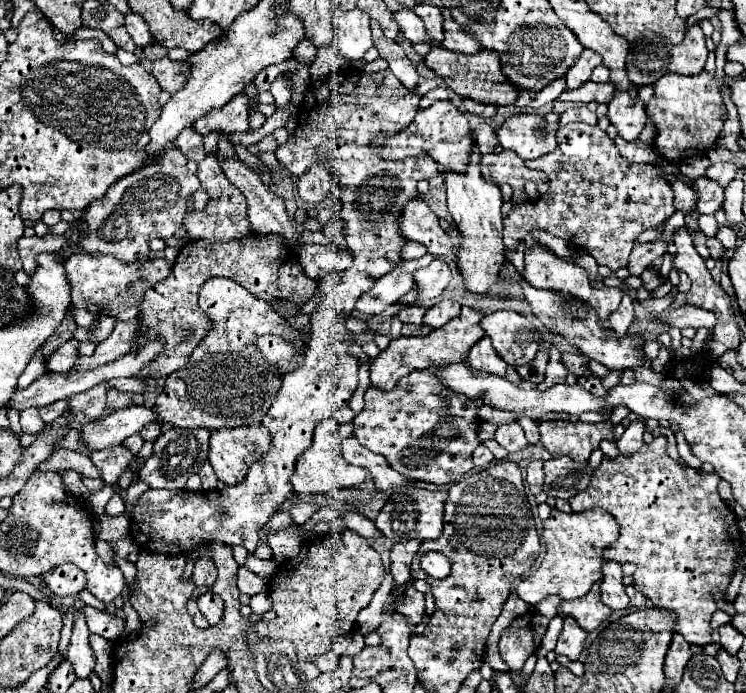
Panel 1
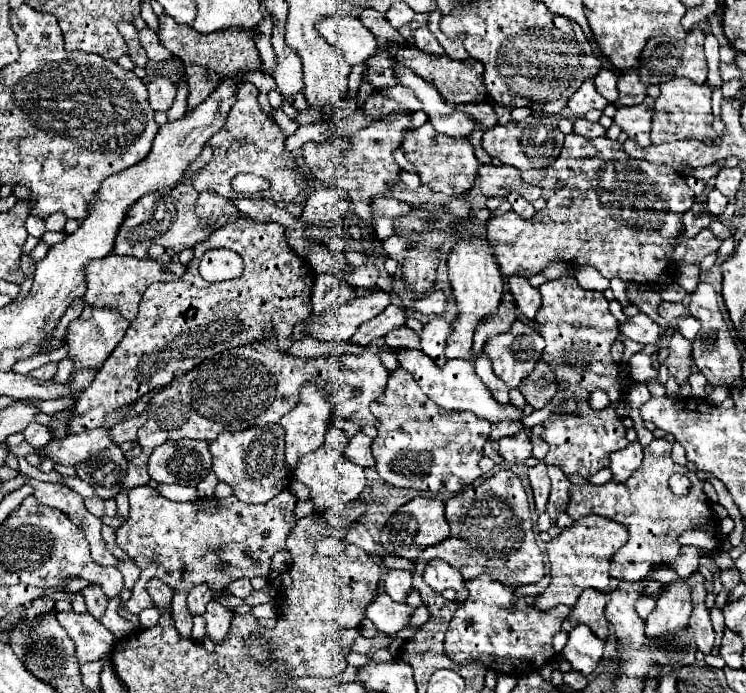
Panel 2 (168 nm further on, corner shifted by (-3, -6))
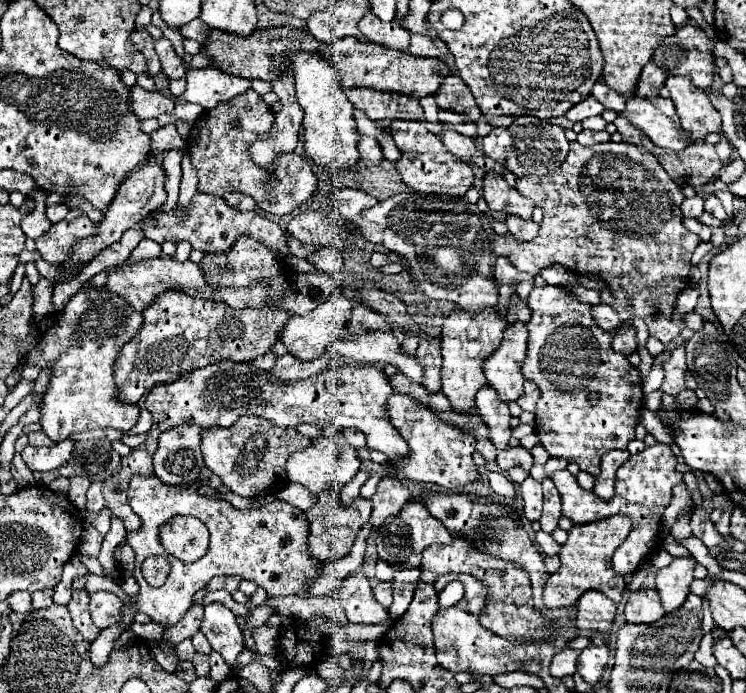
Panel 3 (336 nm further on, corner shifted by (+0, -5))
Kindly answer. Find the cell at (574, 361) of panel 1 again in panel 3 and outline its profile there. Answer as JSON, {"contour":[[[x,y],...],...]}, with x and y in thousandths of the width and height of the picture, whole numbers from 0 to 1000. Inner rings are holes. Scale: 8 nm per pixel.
{"contour":[[[753,413],[716,416],[708,427],[708,442],[713,444],[713,459],[705,468],[710,485],[700,540],[705,548],[716,551],[727,569],[718,583],[718,626],[737,658],[772,667],[777,678],[799,687],[804,681],[804,658],[823,646],[839,649],[842,638],[853,626],[850,620],[858,609],[863,583],[858,537],[842,522],[839,514],[820,505],[820,485],[799,470],[791,456],[791,442],[769,433]],[[794,566],[804,571],[802,583],[788,580]]]}

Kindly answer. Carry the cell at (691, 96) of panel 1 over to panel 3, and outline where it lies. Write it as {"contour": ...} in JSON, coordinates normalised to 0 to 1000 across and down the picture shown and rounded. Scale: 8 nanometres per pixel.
{"contour":[[[895,110],[893,127],[912,167],[912,179],[928,199],[944,199],[965,185],[965,162],[954,153],[949,136],[928,121],[920,110]]]}

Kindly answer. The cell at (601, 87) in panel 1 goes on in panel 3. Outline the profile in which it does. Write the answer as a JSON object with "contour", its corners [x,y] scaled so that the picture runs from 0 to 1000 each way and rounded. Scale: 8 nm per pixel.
{"contour":[[[869,89],[858,107],[858,115],[855,115],[855,124],[853,124],[853,133],[850,139],[855,141],[879,141],[885,127],[890,124],[893,118],[893,104],[879,92],[879,89]]]}

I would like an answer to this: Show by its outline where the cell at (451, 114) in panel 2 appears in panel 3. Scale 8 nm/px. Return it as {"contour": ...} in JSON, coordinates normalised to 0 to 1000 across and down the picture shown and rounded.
{"contour":[[[595,185],[595,190],[592,190],[590,199],[592,199],[595,211],[598,211],[609,225],[614,225],[617,231],[633,231],[633,228],[638,228],[638,225],[646,225],[646,219],[635,211],[633,199],[619,196],[619,193],[614,193],[614,190],[606,190],[603,185]]]}

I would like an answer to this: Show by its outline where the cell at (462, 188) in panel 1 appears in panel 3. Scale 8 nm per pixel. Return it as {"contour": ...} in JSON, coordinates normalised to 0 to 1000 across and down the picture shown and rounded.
{"contour":[[[609,447],[609,453],[603,453],[595,462],[595,473],[592,473],[592,491],[590,491],[590,502],[592,502],[592,569],[603,577],[603,586],[609,595],[617,597],[630,597],[638,583],[638,566],[651,557],[651,545],[646,537],[646,522],[670,499],[673,494],[673,479],[681,468],[676,462],[670,462],[670,453],[665,447],[649,447],[638,456],[630,456],[622,447]]]}

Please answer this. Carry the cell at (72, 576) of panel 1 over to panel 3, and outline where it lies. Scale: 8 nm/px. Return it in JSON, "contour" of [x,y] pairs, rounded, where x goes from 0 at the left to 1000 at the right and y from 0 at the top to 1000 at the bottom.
{"contour":[[[150,854],[121,857],[121,883],[131,906],[145,906],[153,900],[169,900],[164,889],[164,869]]]}

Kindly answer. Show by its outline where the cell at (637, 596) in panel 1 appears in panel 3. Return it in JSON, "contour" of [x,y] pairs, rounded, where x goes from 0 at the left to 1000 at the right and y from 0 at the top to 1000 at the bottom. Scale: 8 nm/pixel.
{"contour":[[[861,848],[842,860],[836,889],[847,900],[871,900],[890,889],[885,860],[879,848]]]}

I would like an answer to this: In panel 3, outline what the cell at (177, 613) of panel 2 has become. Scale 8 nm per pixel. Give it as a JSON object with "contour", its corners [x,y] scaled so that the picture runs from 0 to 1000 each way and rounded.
{"contour":[[[249,921],[244,929],[239,929],[236,932],[236,944],[239,944],[239,949],[241,952],[257,952],[257,947],[260,947],[260,932],[257,932],[257,926],[255,926],[255,921]]]}

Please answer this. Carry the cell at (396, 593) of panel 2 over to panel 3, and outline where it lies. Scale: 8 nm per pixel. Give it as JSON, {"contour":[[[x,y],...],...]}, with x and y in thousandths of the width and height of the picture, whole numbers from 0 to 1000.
{"contour":[[[507,840],[507,846],[499,851],[499,857],[512,874],[520,877],[525,869],[525,843],[523,840]]]}

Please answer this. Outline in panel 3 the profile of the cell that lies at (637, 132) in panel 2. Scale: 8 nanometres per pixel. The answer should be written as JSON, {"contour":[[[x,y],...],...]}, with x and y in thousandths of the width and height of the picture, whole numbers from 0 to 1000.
{"contour":[[[845,141],[831,167],[839,167],[885,214],[914,219],[920,211],[925,211],[925,193],[914,188],[898,141]]]}

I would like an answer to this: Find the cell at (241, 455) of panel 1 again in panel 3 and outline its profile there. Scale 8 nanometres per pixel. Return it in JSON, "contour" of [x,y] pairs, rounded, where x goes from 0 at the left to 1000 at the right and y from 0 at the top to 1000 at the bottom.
{"contour":[[[322,600],[316,612],[308,618],[282,618],[271,623],[271,655],[273,670],[298,690],[298,696],[314,710],[327,719],[349,719],[357,713],[367,713],[383,701],[383,664],[391,652],[399,652],[414,645],[416,632],[399,626],[394,618],[375,618],[367,609],[349,603],[349,600]]]}

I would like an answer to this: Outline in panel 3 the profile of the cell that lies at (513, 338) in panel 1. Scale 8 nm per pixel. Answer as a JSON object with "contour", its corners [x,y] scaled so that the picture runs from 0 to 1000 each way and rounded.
{"contour":[[[700,465],[678,470],[670,502],[649,522],[649,543],[673,580],[694,577],[702,569],[697,531],[705,517],[705,491],[708,476]]]}

